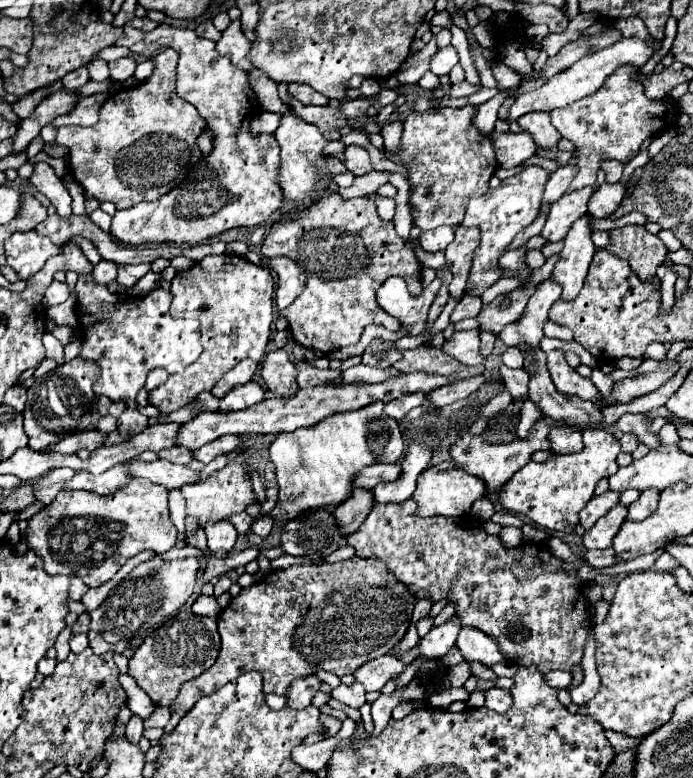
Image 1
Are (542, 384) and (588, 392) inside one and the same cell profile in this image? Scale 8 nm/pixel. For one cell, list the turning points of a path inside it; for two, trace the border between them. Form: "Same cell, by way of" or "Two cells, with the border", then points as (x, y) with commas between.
Two cells, with the border (547, 354), (547, 368), (556, 389), (562, 395), (584, 401), (593, 401), (594, 403)

